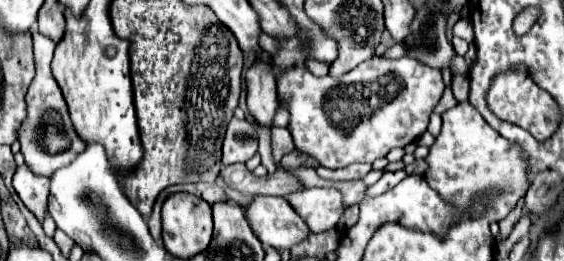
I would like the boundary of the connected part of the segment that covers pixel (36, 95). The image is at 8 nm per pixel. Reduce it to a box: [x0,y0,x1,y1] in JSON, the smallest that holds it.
[18,30,86,176]

